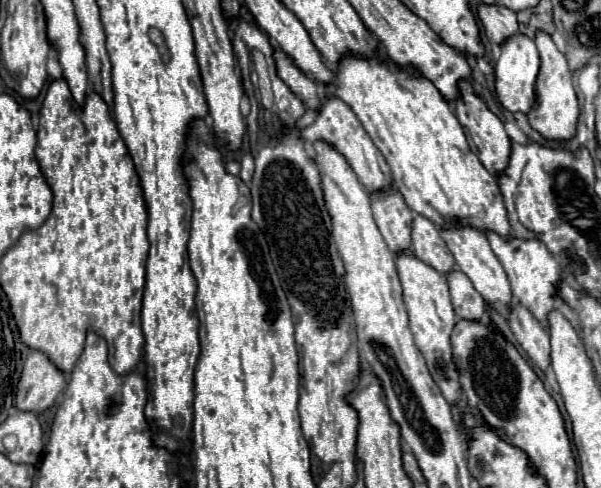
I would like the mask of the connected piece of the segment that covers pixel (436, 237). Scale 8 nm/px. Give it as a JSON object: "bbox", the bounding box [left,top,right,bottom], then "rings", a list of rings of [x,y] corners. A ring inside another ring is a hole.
{"bbox":[411,216,455,274],"rings":[[[415,216],[411,236],[413,236],[413,252],[421,262],[433,266],[441,274],[449,274],[449,270],[455,268],[453,254],[445,246],[445,240],[441,238],[433,222],[429,222],[423,216]]]}

